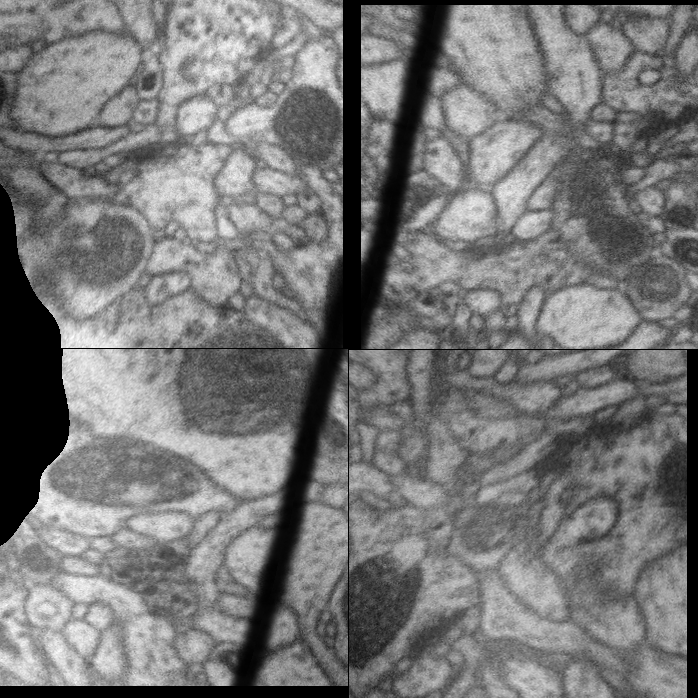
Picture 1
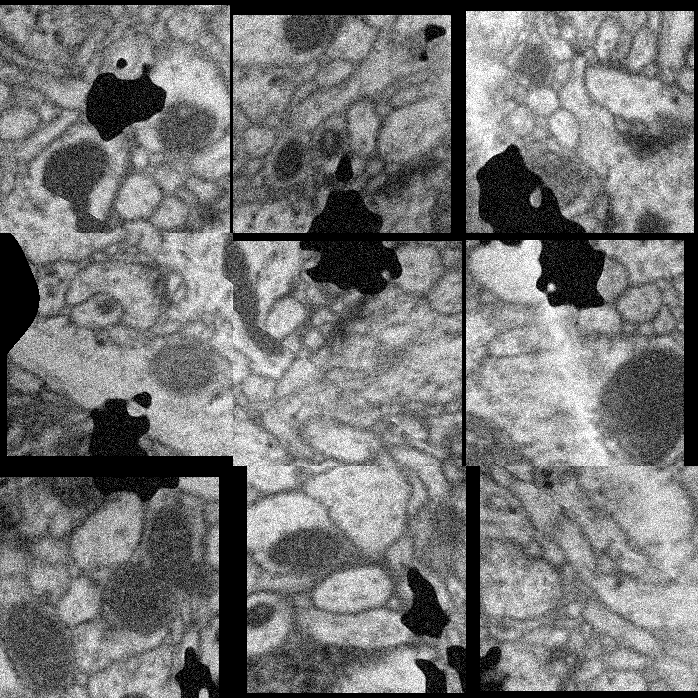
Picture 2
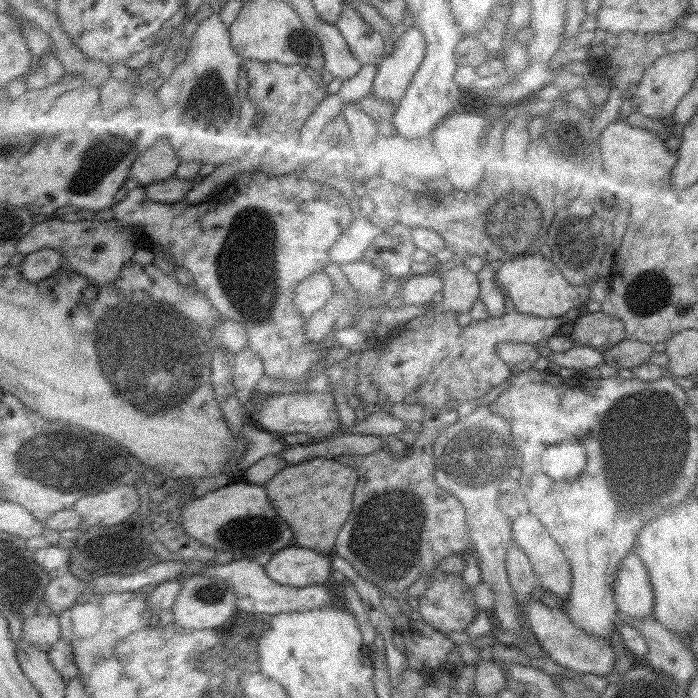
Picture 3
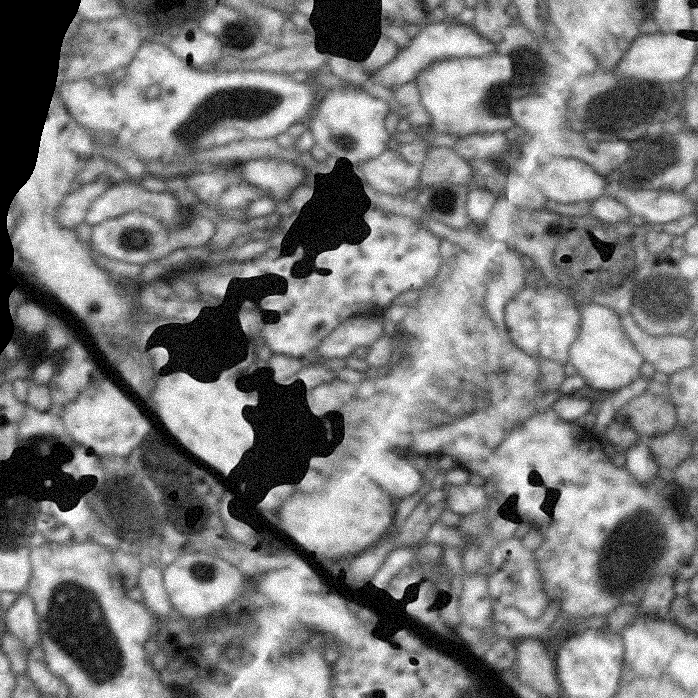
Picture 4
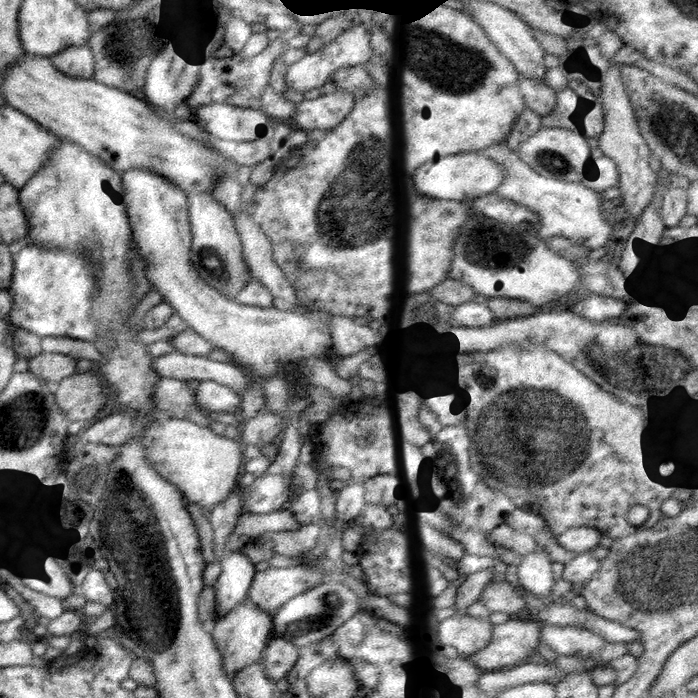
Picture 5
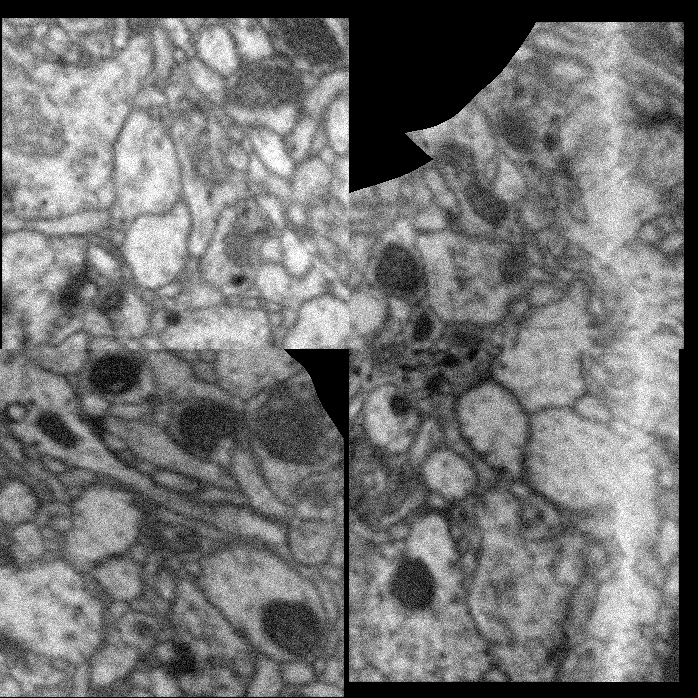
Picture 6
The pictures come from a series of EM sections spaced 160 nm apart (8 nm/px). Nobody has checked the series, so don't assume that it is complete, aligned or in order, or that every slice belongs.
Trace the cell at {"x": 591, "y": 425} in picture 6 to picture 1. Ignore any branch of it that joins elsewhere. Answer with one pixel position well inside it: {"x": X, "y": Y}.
{"x": 308, "y": 549}

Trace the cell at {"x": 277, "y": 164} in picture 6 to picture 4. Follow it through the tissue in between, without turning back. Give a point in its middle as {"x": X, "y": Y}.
{"x": 661, "y": 207}

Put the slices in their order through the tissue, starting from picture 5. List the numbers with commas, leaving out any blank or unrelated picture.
5, 1, 3, 2, 4, 6

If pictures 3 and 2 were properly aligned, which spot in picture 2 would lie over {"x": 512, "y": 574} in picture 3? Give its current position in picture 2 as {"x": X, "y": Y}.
{"x": 580, "y": 557}

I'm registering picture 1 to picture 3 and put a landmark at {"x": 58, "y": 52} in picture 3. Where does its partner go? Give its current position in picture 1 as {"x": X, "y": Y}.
{"x": 173, "y": 53}

